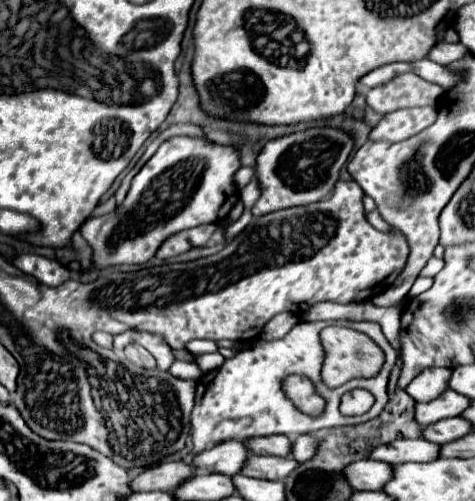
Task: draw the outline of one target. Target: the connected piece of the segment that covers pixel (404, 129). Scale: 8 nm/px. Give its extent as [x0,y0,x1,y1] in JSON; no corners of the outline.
[370,107,437,143]

